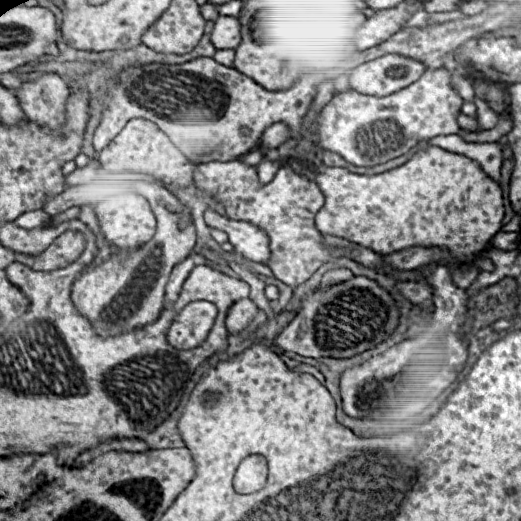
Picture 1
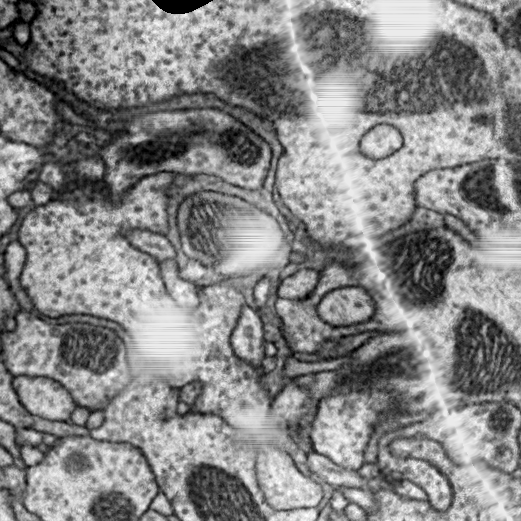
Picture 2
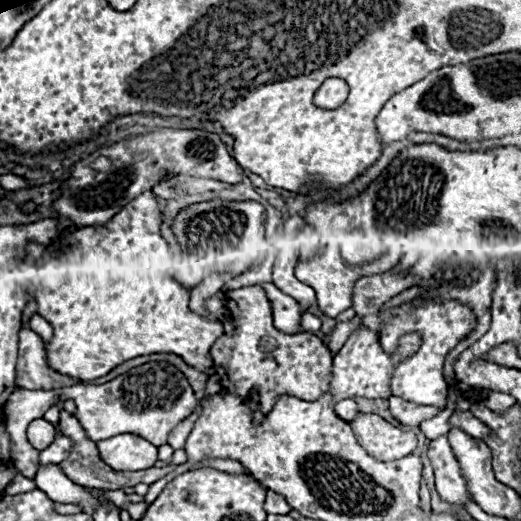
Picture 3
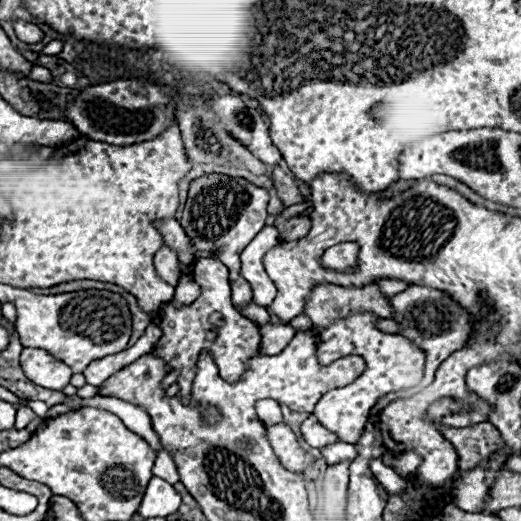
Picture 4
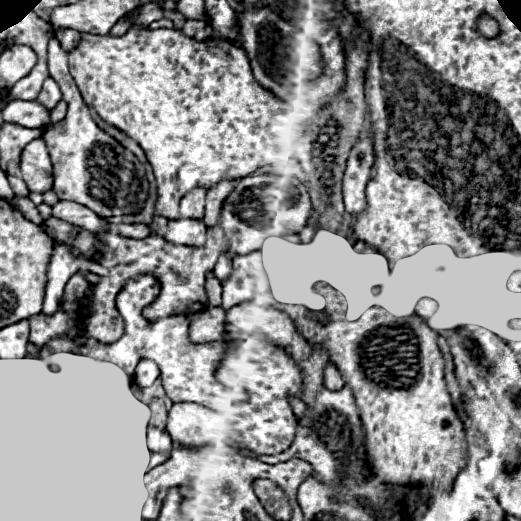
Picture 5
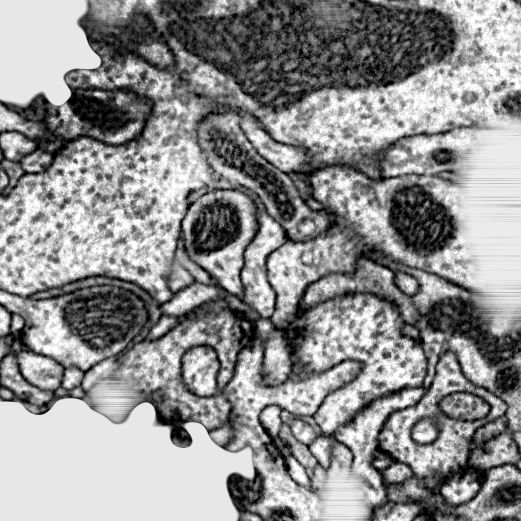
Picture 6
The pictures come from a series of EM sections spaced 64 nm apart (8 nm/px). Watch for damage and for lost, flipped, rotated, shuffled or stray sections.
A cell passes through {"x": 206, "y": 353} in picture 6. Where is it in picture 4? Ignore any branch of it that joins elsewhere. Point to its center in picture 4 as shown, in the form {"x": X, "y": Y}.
{"x": 230, "y": 468}

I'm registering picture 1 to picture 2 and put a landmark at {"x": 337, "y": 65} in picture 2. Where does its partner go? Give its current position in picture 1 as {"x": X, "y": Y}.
{"x": 333, "y": 510}

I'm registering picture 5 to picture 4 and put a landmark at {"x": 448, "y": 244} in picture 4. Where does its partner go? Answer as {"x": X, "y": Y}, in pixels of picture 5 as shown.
{"x": 393, "y": 389}

